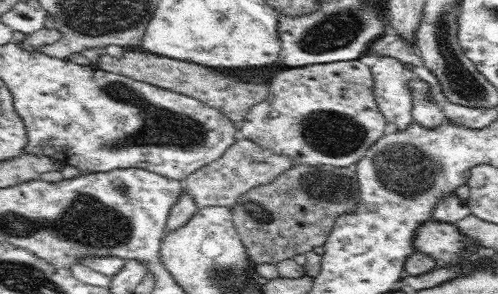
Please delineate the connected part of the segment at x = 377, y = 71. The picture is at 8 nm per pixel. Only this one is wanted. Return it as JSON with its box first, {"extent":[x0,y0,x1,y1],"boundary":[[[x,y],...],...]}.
{"extent":[371,56,416,129],"boundary":[[[380,56],[371,71],[376,82],[375,98],[391,128],[404,129],[413,121],[408,83],[416,77],[402,61]]]}

